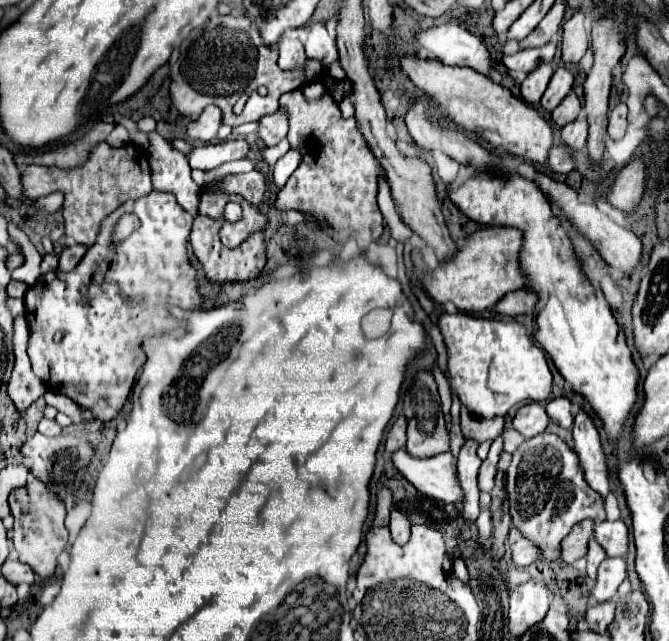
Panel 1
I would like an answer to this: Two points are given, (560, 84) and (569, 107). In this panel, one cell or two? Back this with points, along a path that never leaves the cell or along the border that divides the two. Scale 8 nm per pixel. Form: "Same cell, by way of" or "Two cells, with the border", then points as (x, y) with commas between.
Two cells, with the border (551, 112), (553, 112), (553, 109), (556, 109), (557, 105), (559, 105), (559, 103), (561, 103), (561, 101), (573, 89), (575, 89)

